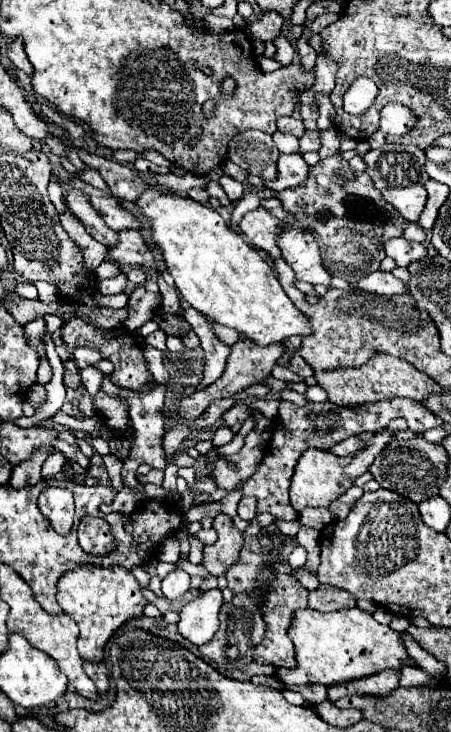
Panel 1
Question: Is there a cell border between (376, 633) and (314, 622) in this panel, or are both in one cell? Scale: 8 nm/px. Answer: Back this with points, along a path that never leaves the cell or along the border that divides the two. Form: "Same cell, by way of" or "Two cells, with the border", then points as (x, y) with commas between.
Same cell, by way of (347, 624)

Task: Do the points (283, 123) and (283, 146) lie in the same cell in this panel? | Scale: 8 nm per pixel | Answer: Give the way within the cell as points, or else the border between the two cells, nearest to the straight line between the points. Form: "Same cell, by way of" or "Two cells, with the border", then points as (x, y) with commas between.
Two cells, with the border (277, 131), (286, 134), (291, 134), (295, 137), (299, 137)

